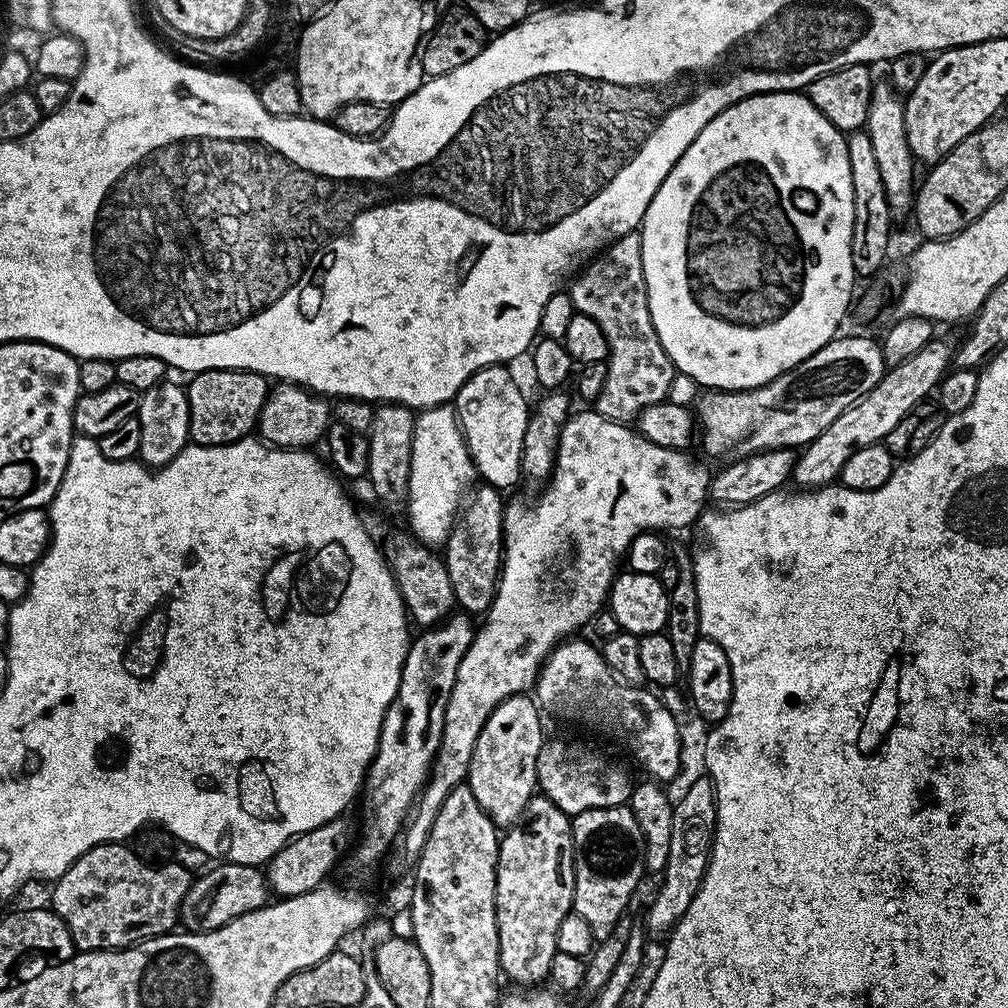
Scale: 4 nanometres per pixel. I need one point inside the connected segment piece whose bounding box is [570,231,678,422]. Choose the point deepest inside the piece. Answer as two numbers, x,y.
613,290

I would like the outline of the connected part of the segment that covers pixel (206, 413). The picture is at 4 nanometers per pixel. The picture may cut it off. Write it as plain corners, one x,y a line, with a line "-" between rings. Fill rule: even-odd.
208,368
197,372
186,384
190,402
190,430
188,439
191,443
202,446
232,444
243,440
248,432
260,422
260,411
270,391
269,377
260,372
245,372
243,368

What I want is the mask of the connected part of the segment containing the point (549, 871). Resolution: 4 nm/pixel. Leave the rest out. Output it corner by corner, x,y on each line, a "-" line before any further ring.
543,794
533,795
532,801
528,803
526,810
522,810
522,814
515,824
500,836
500,853
496,863
496,921
498,922
498,942
500,943
500,970
505,977
509,976
514,983
540,986
543,985
540,984
543,980
545,982
549,979
551,959
557,952
558,926
562,926
562,918
566,918
566,914
573,911
572,895
574,894
575,869
574,858
572,857
572,821
570,817
562,810
558,810
558,806
554,806
554,802
550,802
548,796

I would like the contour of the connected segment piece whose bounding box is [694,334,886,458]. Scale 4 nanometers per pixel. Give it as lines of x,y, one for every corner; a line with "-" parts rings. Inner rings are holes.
837,335
829,344
822,346
822,350
761,388
750,388
747,392
705,391
694,404
699,427
700,424
704,427
705,450
712,456
729,455
728,457
739,458
771,448
800,450
814,438
818,438
818,434
822,434
822,430
826,430
826,426
830,426
830,422
834,422
838,414
857,404
870,390
874,390
886,371
884,350
877,341
875,344
868,336
844,335

